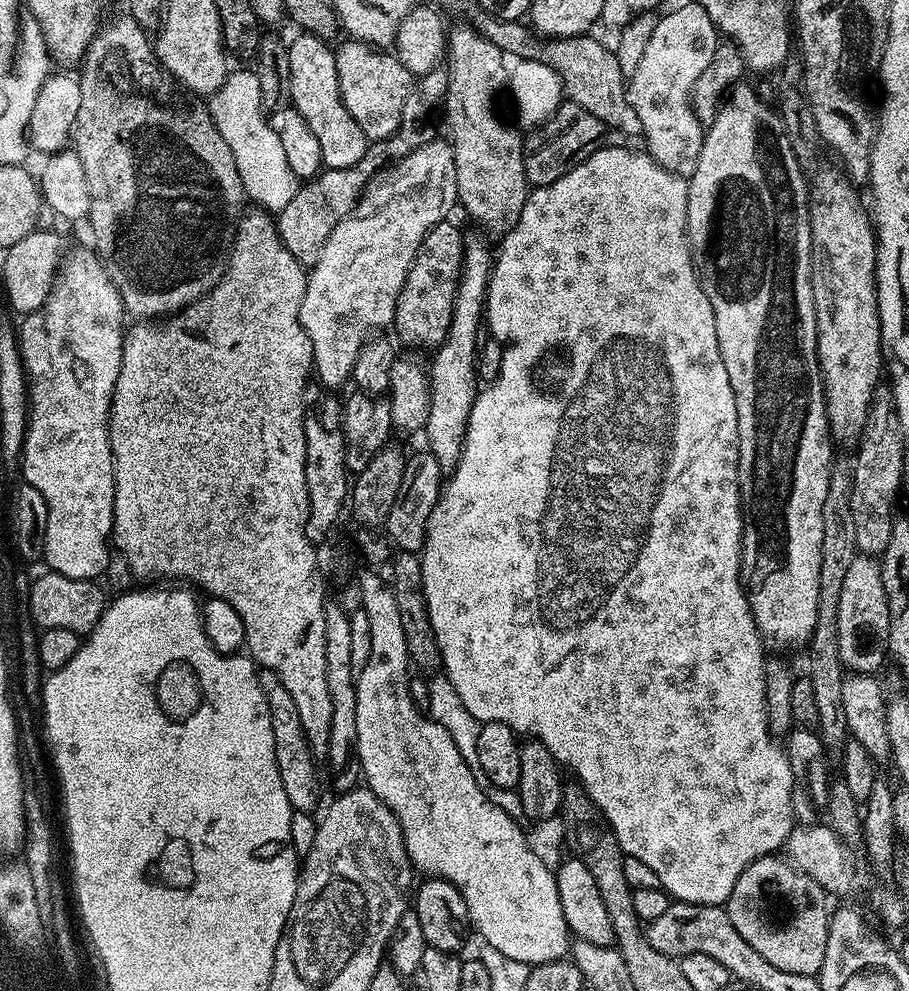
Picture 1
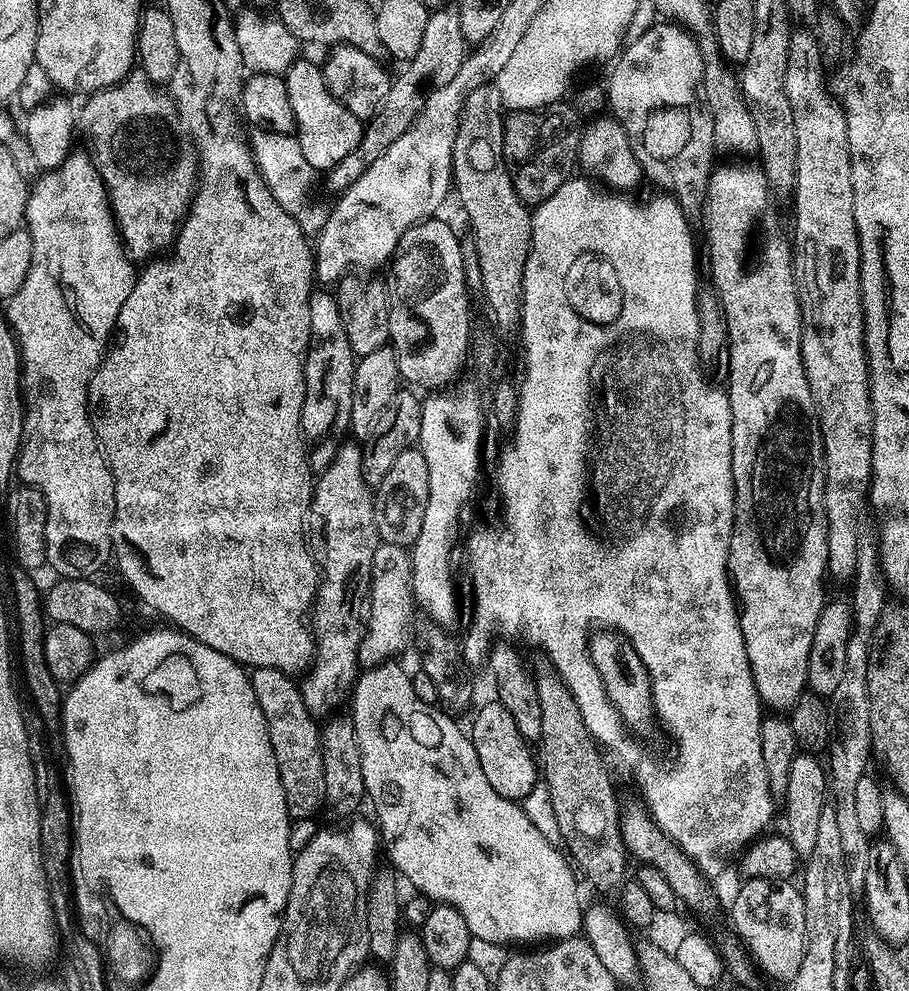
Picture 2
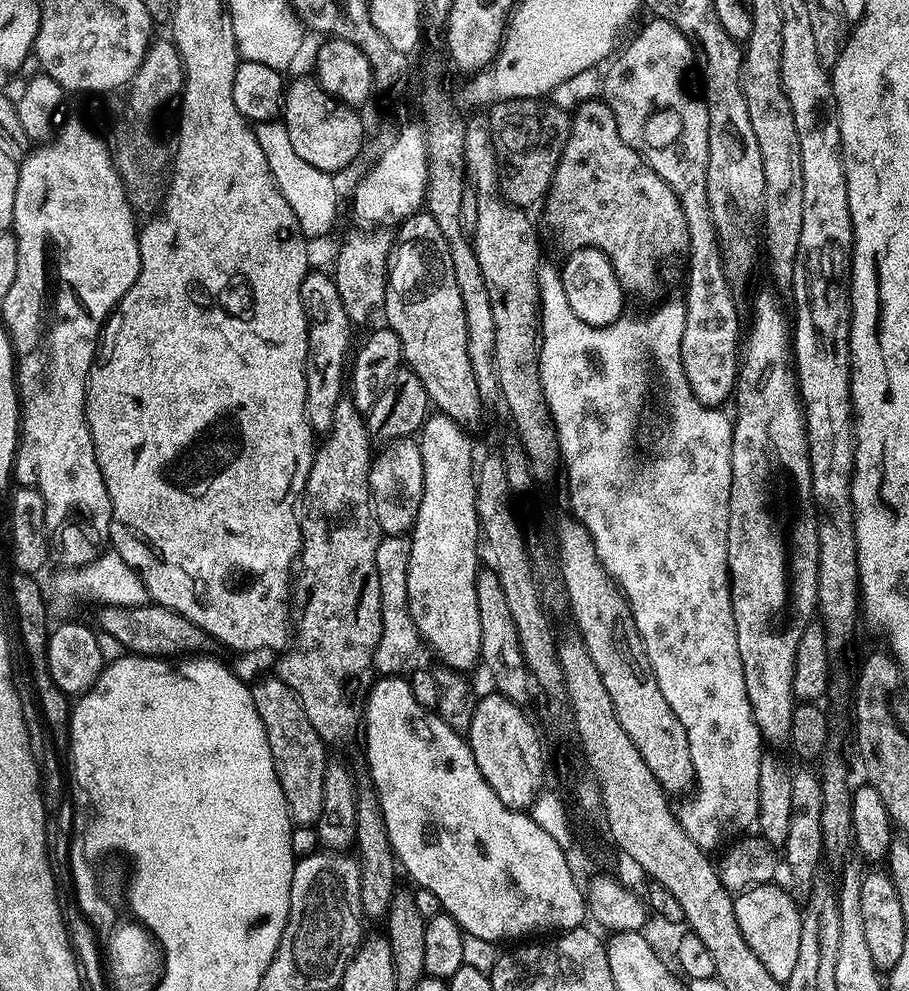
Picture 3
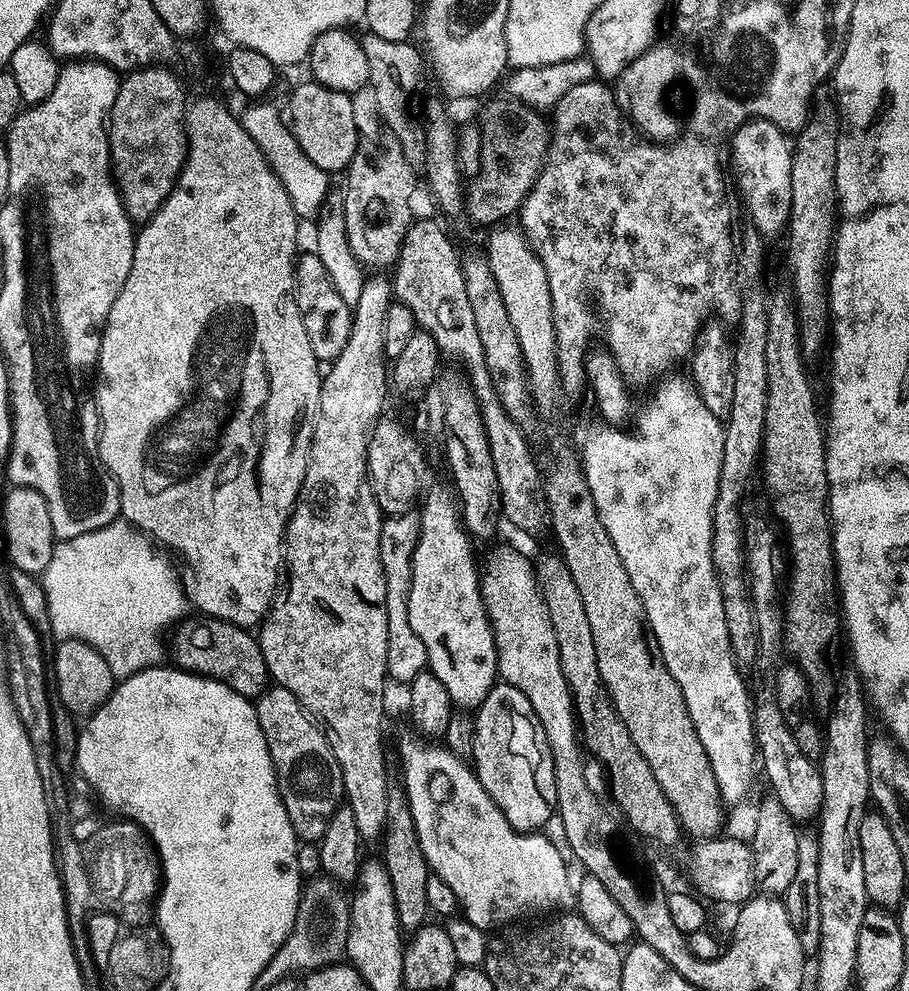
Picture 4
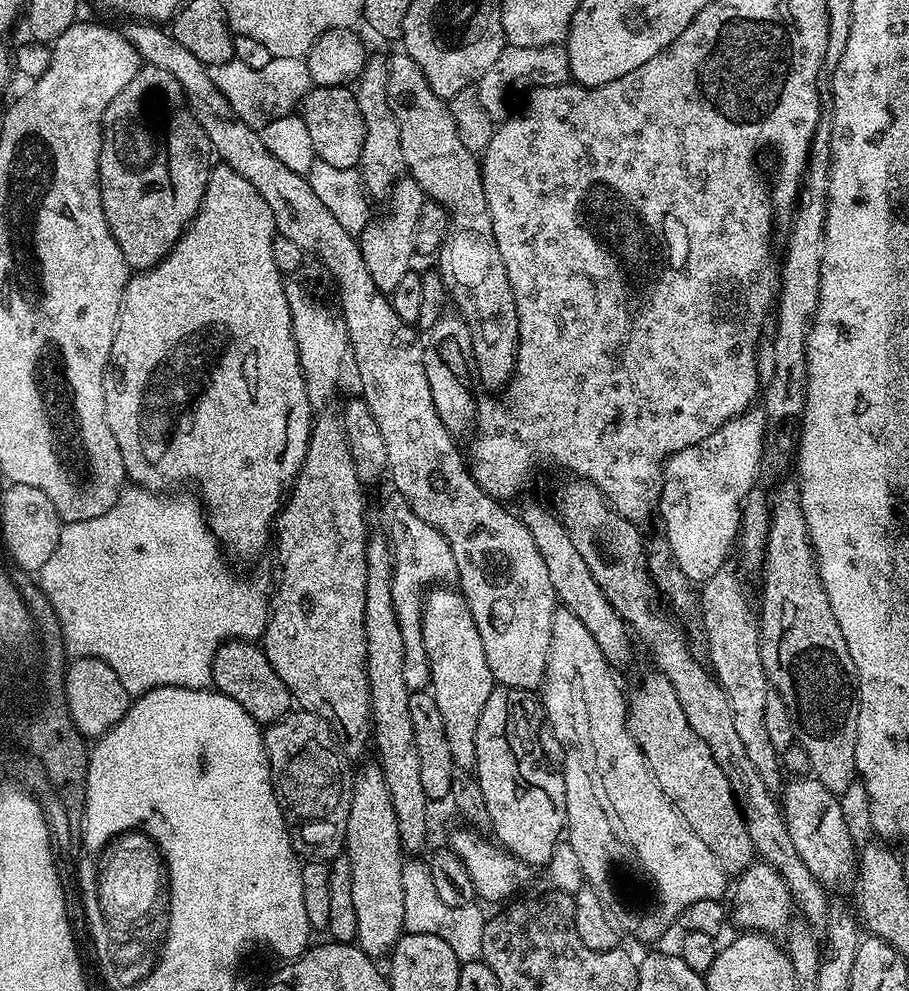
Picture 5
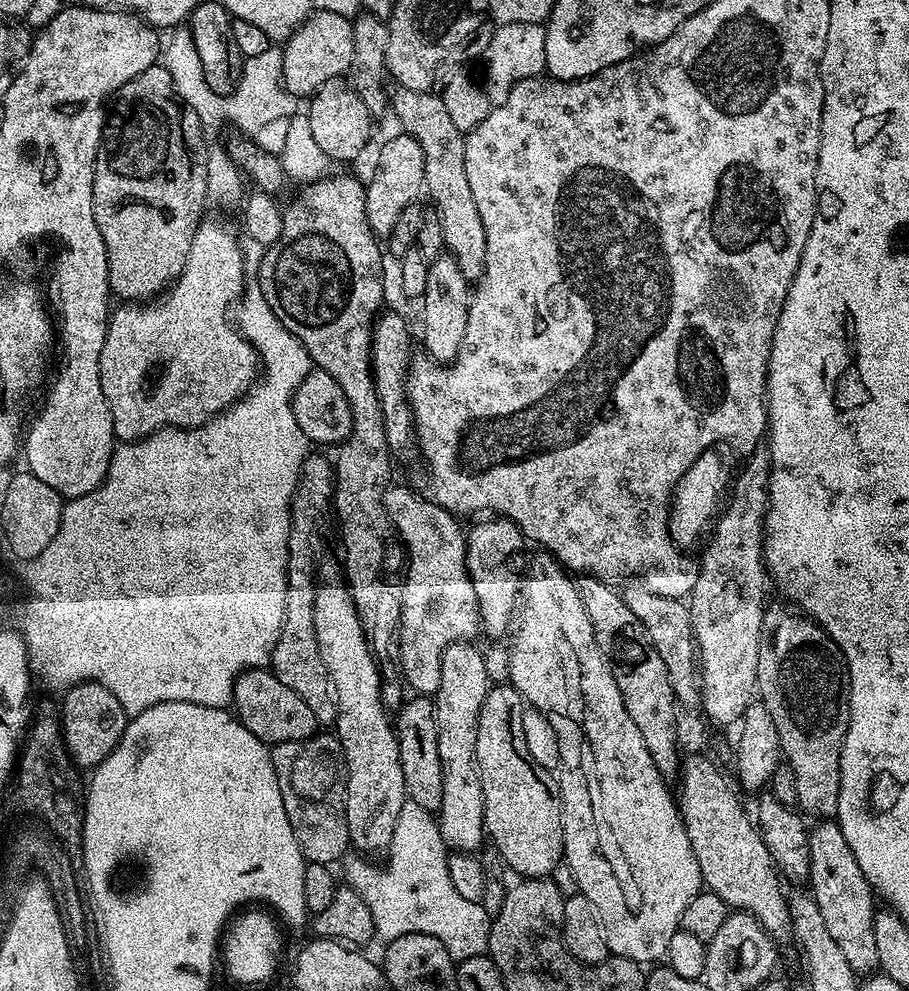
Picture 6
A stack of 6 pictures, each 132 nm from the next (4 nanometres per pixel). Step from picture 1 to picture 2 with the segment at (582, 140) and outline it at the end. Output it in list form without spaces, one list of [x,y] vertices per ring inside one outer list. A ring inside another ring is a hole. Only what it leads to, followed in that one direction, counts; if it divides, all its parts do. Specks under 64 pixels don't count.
[[[568,102],[548,104],[544,108],[531,108],[521,112],[509,111],[504,117],[504,156],[508,160],[508,172],[514,182],[514,190],[521,200],[529,206],[541,204],[558,186],[573,179],[575,168],[580,159],[580,138],[582,123],[580,116],[568,105]]]

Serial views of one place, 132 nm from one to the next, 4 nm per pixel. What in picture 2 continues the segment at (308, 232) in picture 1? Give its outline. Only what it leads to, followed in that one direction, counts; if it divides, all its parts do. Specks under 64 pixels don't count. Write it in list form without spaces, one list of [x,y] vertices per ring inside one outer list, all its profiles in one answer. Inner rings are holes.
[[[445,6],[428,13],[426,30],[422,33],[422,46],[418,46],[418,54],[403,65],[400,73],[395,73],[390,90],[386,98],[380,103],[380,109],[373,114],[371,120],[364,124],[364,133],[346,158],[338,162],[338,166],[327,169],[323,173],[324,184],[333,194],[339,194],[354,186],[362,174],[386,150],[390,145],[398,142],[402,134],[418,118],[422,106],[426,106],[426,98],[434,94],[434,90],[442,90],[448,83],[453,81],[454,74],[458,74],[458,66],[462,66],[466,55],[466,41],[462,34],[462,22],[460,21],[460,10],[456,6]],[[465,47],[465,48],[464,48]]]

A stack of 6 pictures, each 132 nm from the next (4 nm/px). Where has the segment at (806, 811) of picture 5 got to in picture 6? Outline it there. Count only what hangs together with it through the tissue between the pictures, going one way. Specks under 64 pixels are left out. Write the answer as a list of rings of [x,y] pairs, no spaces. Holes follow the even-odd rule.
[[[824,818],[813,823],[808,841],[810,874],[807,883],[818,902],[818,911],[822,913],[822,919],[830,929],[835,944],[842,949],[846,962],[850,962],[850,966],[858,974],[867,973],[878,965],[878,949],[874,943],[874,918],[878,911],[878,900],[872,885],[868,883],[866,874],[862,874],[862,866],[858,866],[854,850],[850,850],[846,834],[842,834],[835,819]]]

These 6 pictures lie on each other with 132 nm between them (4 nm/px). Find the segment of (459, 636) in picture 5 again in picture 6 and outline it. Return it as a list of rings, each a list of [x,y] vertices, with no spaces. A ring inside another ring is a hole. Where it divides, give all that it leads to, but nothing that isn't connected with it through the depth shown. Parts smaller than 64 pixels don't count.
[[[461,642],[446,646],[442,654],[442,682],[434,694],[438,726],[438,762],[442,762],[442,806],[438,813],[440,833],[449,849],[470,853],[475,853],[476,847],[486,840],[484,795],[480,772],[476,769],[476,743],[478,742],[478,714],[482,710],[482,702],[490,687],[488,664],[474,645],[475,643],[472,642]]]

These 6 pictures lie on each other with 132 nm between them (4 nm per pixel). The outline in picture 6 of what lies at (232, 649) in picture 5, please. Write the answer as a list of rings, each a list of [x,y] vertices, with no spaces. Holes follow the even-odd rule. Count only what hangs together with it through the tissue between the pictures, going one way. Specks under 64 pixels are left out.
[[[267,667],[251,668],[236,679],[231,707],[242,726],[246,726],[254,738],[269,746],[310,738],[318,732],[314,710],[310,710],[310,706],[306,706],[306,702],[302,702],[302,698],[298,698],[290,686],[278,682],[278,678]]]

